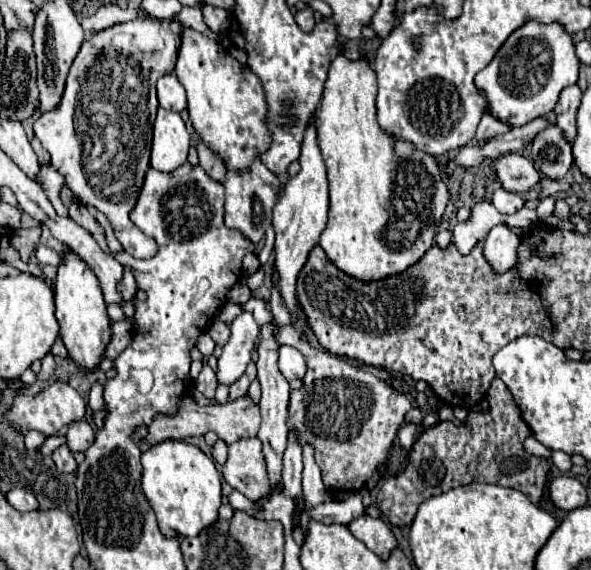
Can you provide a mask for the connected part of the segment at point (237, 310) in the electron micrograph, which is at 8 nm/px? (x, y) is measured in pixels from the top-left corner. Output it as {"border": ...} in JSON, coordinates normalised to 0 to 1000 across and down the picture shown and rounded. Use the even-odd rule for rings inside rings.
{"border":[[[384,530],[374,544],[371,544],[371,558],[381,565],[381,568],[391,568],[398,558],[401,558],[401,551],[408,551],[408,537],[404,533],[394,533],[394,530]]]}

